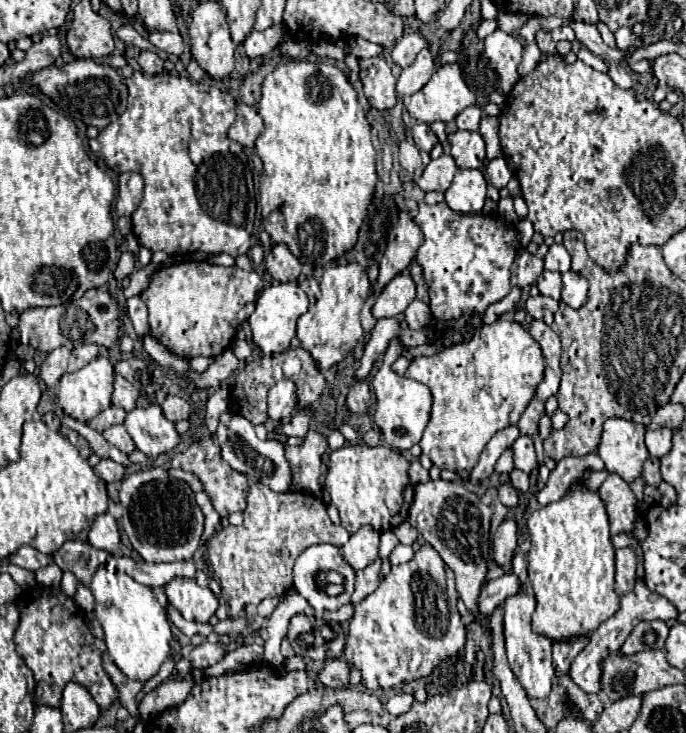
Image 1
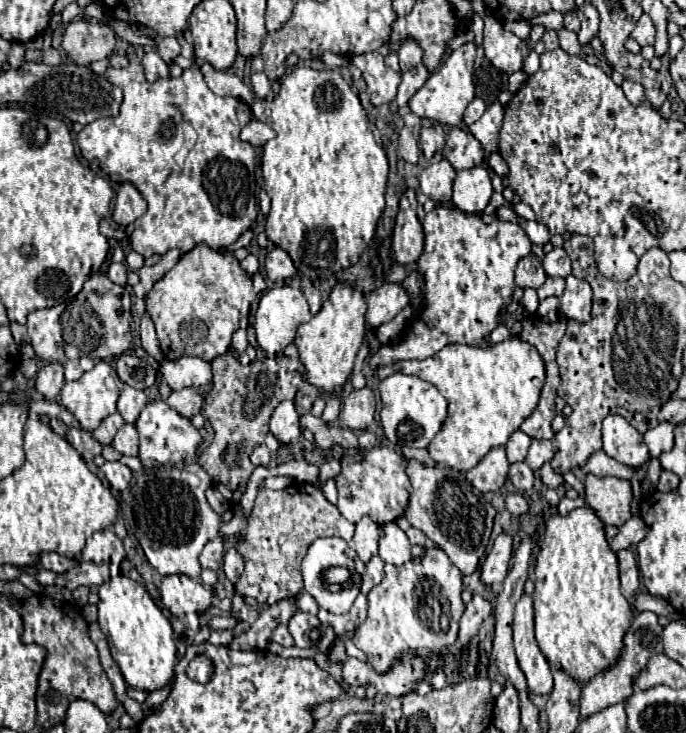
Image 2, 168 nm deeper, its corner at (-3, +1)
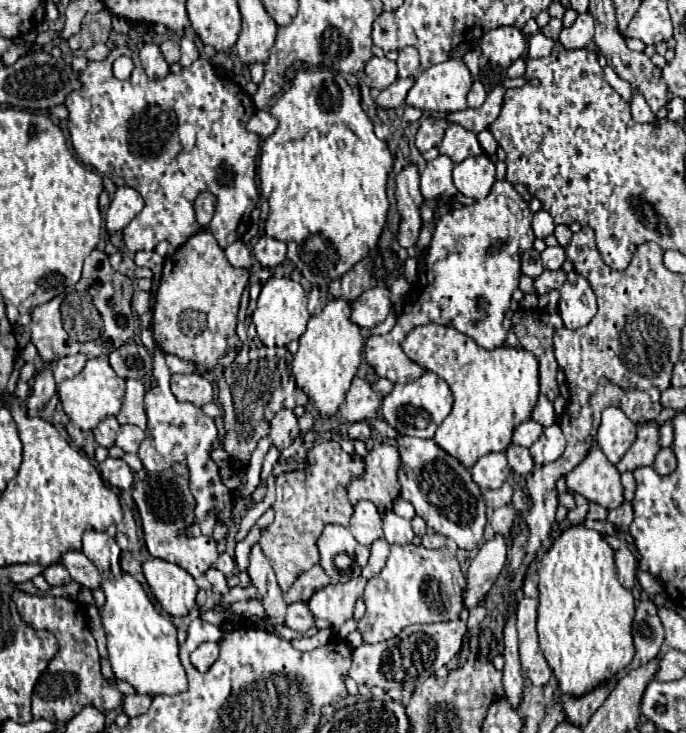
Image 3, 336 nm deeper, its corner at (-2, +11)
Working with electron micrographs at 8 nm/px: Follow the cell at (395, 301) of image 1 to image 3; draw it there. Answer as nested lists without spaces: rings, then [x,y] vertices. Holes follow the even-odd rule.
[[[374,287],[364,291],[356,301],[352,301],[352,315],[350,321],[358,327],[372,329],[374,325],[380,325],[392,309],[390,303],[390,291],[386,287]]]

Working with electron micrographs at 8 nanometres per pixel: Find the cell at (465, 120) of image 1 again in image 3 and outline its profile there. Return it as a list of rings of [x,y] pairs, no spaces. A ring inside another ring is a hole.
[[[474,81],[470,93],[468,93],[468,107],[480,107],[486,99],[486,91],[484,91],[484,85],[480,81]]]

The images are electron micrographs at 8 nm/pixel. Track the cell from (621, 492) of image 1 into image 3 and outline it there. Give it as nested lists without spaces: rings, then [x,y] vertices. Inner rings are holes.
[[[598,447],[590,449],[584,461],[566,475],[566,483],[574,493],[606,509],[616,509],[624,503],[620,473]]]

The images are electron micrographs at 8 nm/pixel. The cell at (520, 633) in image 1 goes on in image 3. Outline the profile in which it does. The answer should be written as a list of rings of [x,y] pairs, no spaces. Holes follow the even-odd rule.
[[[520,597],[518,599],[518,639],[520,639],[520,661],[522,669],[528,675],[528,679],[536,685],[542,687],[550,681],[552,671],[538,647],[538,633],[536,633],[536,609],[538,601],[530,597]]]

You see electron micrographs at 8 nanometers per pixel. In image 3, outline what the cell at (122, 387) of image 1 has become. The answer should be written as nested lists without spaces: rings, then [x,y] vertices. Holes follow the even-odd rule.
[[[136,379],[126,381],[126,395],[122,411],[118,413],[120,425],[136,425],[140,429],[146,429],[146,411],[144,411],[144,385]]]

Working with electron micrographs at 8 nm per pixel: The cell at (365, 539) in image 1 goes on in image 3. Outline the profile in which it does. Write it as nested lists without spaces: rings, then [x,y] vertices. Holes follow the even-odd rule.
[[[358,501],[350,519],[350,531],[362,545],[372,545],[382,535],[382,517],[372,501]]]

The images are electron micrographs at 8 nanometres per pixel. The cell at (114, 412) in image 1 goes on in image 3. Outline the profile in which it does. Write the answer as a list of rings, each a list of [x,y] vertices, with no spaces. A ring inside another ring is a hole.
[[[108,417],[104,419],[96,429],[94,429],[94,437],[96,437],[96,443],[102,445],[102,447],[112,447],[114,441],[116,441],[116,433],[118,433],[120,425],[116,421],[116,417]]]

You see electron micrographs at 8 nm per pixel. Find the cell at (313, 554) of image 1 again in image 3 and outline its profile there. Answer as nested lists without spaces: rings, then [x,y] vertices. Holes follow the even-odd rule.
[[[326,525],[324,527],[324,531],[322,531],[320,539],[318,539],[318,551],[320,551],[320,565],[336,581],[348,581],[348,579],[360,575],[362,567],[368,561],[368,553],[370,553],[370,549],[360,545],[352,537],[352,533],[342,525]],[[340,553],[346,553],[352,559],[352,567],[350,567],[348,573],[340,571],[334,565],[334,557],[340,555]]]

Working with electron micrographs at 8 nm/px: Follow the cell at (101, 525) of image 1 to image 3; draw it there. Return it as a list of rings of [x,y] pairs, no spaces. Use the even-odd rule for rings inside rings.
[[[86,531],[82,537],[82,553],[98,567],[100,573],[110,569],[110,537],[100,531]]]

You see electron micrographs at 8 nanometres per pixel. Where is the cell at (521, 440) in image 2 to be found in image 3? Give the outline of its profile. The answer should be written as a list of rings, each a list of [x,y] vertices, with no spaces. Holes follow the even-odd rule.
[[[530,419],[530,421],[526,421],[526,423],[522,423],[522,425],[518,425],[514,429],[512,443],[522,445],[522,447],[532,447],[538,441],[538,437],[540,437],[542,431],[544,431],[544,427],[540,423],[536,423],[536,421]]]

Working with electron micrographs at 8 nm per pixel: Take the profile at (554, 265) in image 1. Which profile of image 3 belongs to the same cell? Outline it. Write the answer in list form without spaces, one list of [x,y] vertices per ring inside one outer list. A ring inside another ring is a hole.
[[[556,245],[556,247],[546,247],[540,255],[542,255],[542,265],[544,265],[544,269],[560,269],[562,263],[566,261],[566,253],[564,253],[564,249],[562,249],[560,245]]]

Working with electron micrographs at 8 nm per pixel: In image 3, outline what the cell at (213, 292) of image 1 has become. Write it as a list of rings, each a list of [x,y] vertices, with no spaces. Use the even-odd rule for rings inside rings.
[[[200,193],[200,197],[196,197],[196,219],[202,229],[164,259],[152,319],[158,347],[164,353],[192,361],[200,373],[212,371],[220,357],[242,347],[242,341],[236,335],[236,315],[242,291],[248,285],[248,269],[232,267],[212,233],[206,229],[214,215],[214,205],[216,197],[212,197],[212,193]]]

